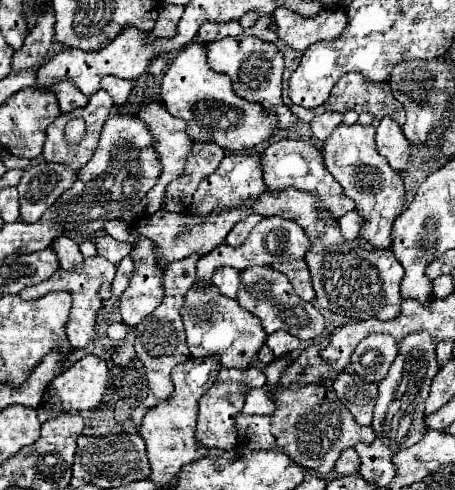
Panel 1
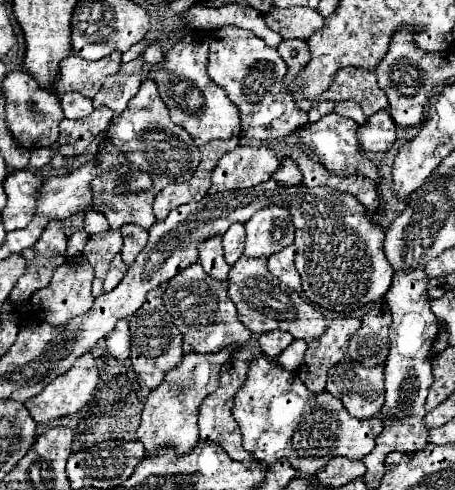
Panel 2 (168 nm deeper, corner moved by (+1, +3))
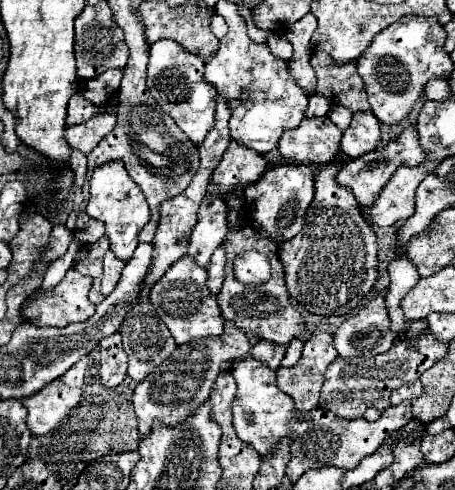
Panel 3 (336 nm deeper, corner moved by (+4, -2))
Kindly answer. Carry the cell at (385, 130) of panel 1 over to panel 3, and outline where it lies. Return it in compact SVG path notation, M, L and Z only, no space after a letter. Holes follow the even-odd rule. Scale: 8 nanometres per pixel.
M358 111L352 115L350 127L342 135L340 149L348 157L360 157L380 145L380 123L372 111Z

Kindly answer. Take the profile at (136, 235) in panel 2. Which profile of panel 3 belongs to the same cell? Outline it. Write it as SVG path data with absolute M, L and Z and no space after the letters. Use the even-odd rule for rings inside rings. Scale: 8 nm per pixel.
M110 161L94 169L90 179L90 201L86 205L86 213L106 225L110 247L122 261L128 261L132 257L134 249L138 247L138 233L150 221L148 203L138 185L130 179L122 161Z

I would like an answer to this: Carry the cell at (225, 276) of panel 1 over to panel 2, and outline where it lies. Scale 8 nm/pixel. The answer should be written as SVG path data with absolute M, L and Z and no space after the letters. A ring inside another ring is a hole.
M209 238L199 246L199 262L205 268L205 272L215 278L225 282L231 266L225 262L225 252L221 246L221 238Z

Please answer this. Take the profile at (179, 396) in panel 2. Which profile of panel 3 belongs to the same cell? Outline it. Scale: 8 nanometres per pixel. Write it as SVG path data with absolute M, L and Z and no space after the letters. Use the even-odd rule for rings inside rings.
M224 321L224 333L214 339L194 339L194 343L178 345L174 355L166 359L158 369L152 371L150 377L140 381L132 395L132 405L138 417L140 437L148 437L152 429L152 421L160 419L166 425L176 425L186 419L194 409L198 409L208 397L216 383L220 365L226 361L244 359L250 349L248 337L242 329L234 327L234 323Z

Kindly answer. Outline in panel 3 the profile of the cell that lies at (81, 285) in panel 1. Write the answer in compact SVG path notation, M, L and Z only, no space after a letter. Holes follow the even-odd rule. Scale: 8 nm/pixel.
M68 269L66 277L56 287L52 287L50 291L36 291L36 297L24 305L22 317L28 323L34 323L36 327L66 327L68 323L86 321L96 311L96 305L92 305L88 299L90 287L92 287L90 277L80 275L76 269Z

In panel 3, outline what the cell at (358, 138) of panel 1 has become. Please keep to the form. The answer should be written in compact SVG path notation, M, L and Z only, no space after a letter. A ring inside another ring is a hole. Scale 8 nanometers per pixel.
M304 117L296 129L282 133L278 151L290 163L326 165L340 149L342 131L324 117Z

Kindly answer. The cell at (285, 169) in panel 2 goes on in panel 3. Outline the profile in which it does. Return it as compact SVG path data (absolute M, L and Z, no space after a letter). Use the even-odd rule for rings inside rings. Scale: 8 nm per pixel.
M282 163L274 169L268 169L258 183L252 183L246 189L246 205L252 205L250 215L270 233L278 243L284 243L300 233L304 225L304 213L314 199L314 171L308 165Z

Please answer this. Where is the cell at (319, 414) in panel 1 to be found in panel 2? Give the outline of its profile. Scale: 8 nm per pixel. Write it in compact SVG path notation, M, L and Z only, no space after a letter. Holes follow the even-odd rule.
M259 354L255 360L249 362L247 382L235 396L233 418L237 420L237 424L241 428L245 450L251 450L251 454L257 460L271 466L279 458L287 458L291 462L291 466L303 474L321 472L327 466L327 462L335 456L347 456L351 460L361 460L365 454L369 454L373 450L375 438L383 430L383 422L379 416L373 416L367 420L353 418L333 394L329 394L329 392L313 394L301 382L299 376L283 370L275 360L269 360L263 354Z

